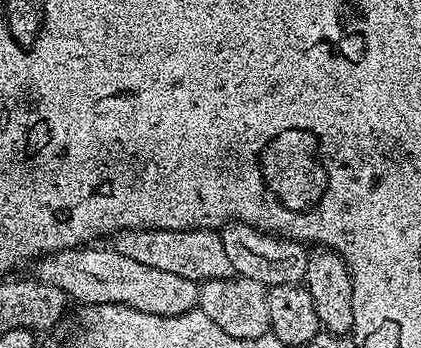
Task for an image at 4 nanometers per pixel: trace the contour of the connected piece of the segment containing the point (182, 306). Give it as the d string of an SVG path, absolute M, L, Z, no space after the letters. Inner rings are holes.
M79 246L50 252L33 261L33 279L48 286L56 286L71 301L79 300L79 305L123 304L137 312L157 316L179 316L198 308L199 281L180 278L165 270L144 266L111 247Z

